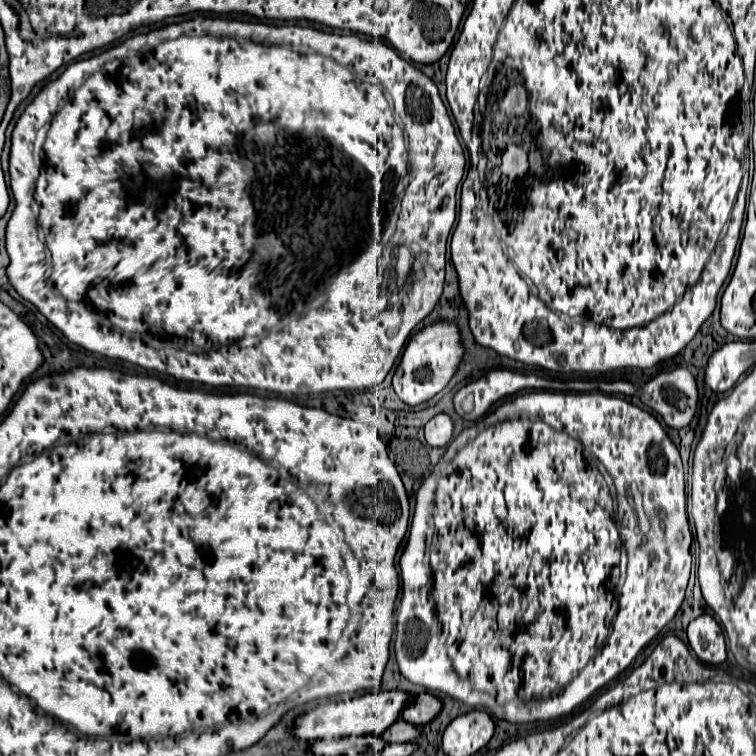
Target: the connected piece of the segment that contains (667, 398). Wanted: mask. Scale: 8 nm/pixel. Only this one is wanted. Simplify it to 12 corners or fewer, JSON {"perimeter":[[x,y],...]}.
{"perimeter":[[684,366],[644,383],[642,401],[668,427],[696,413],[696,381]]}

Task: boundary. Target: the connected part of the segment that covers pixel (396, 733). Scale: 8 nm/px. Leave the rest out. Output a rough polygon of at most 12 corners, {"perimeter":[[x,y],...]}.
{"perimeter":[[396,721],[382,733],[384,743],[408,743],[418,727]]}

